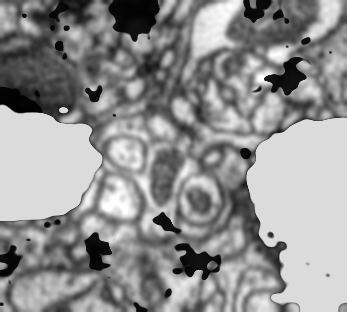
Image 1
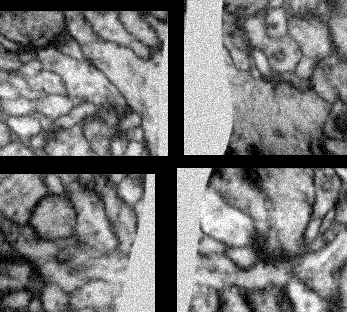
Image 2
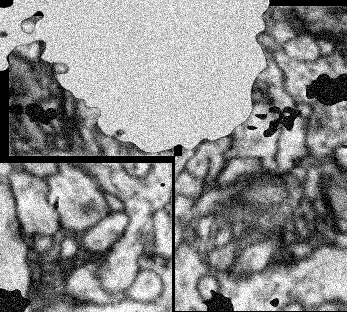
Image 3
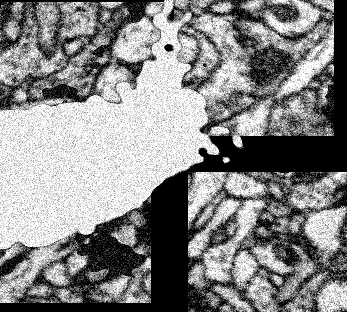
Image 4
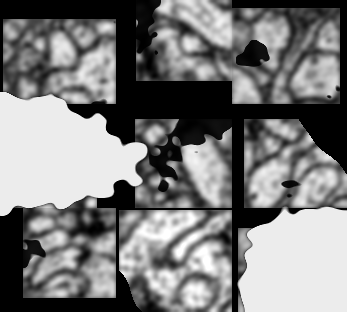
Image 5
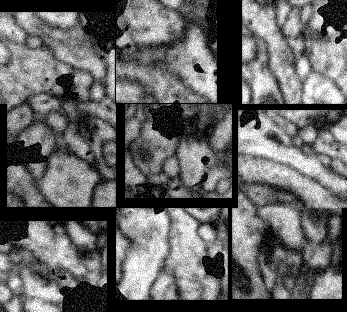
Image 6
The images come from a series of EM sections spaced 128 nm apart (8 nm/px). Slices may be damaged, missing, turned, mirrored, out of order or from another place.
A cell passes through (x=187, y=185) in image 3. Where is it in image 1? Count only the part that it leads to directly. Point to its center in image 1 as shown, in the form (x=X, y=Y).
(x=202, y=198)

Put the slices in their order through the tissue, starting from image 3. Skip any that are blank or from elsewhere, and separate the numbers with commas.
3, 5, 2, 6, 4, 1

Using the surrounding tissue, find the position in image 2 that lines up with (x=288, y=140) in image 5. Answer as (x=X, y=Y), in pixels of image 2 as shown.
(x=63, y=24)

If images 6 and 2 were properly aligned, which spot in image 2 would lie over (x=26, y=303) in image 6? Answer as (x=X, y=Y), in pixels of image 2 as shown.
(x=123, y=100)

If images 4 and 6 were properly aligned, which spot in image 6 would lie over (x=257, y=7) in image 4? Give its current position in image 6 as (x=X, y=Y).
(x=200, y=218)

